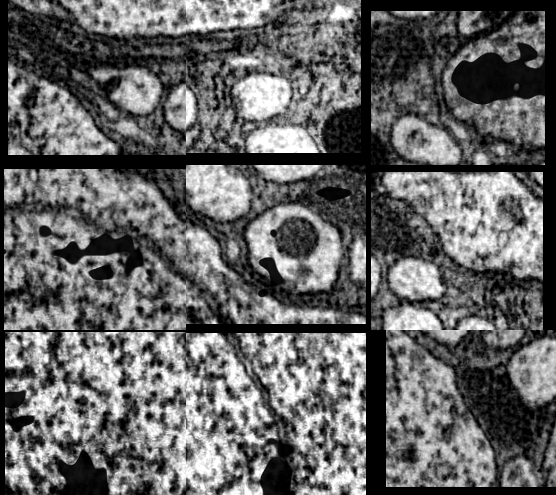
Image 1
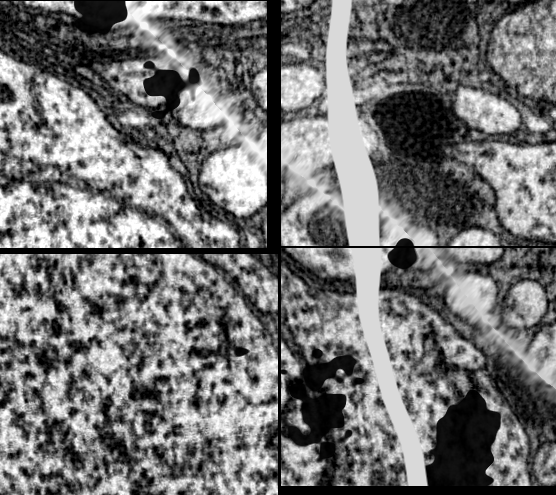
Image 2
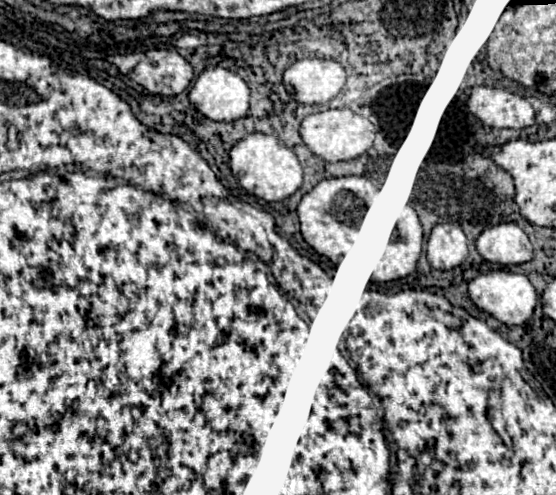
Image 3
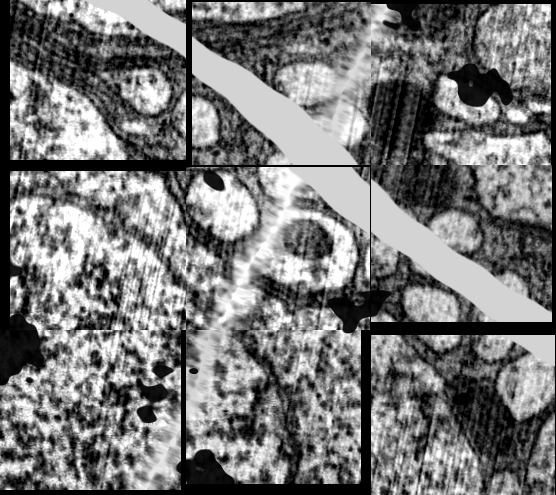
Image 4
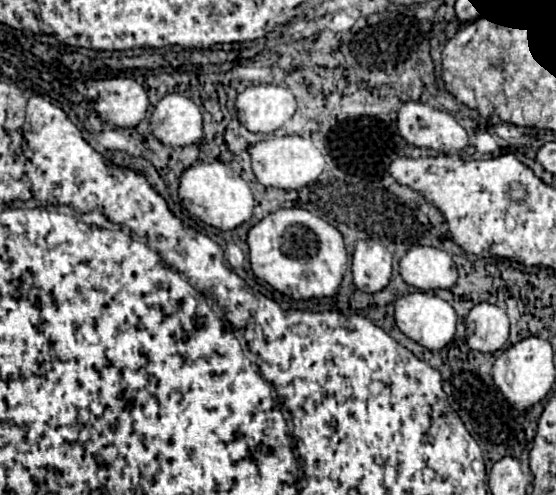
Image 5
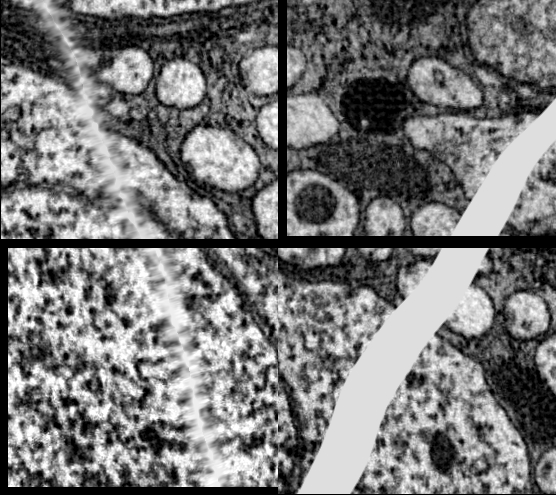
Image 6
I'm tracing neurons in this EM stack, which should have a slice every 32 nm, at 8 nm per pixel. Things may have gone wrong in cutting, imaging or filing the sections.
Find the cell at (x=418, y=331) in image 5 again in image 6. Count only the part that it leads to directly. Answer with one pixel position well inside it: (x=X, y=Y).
(x=464, y=307)

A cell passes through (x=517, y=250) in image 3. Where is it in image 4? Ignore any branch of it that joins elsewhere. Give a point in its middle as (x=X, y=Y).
(x=452, y=232)

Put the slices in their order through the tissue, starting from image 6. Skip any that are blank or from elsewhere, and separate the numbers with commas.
6, 1, 5, 4, 2, 3

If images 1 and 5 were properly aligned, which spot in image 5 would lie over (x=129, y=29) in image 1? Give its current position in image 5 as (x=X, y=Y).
(x=112, y=42)

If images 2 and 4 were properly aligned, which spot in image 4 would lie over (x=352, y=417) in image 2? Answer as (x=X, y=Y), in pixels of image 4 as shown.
(x=321, y=418)

